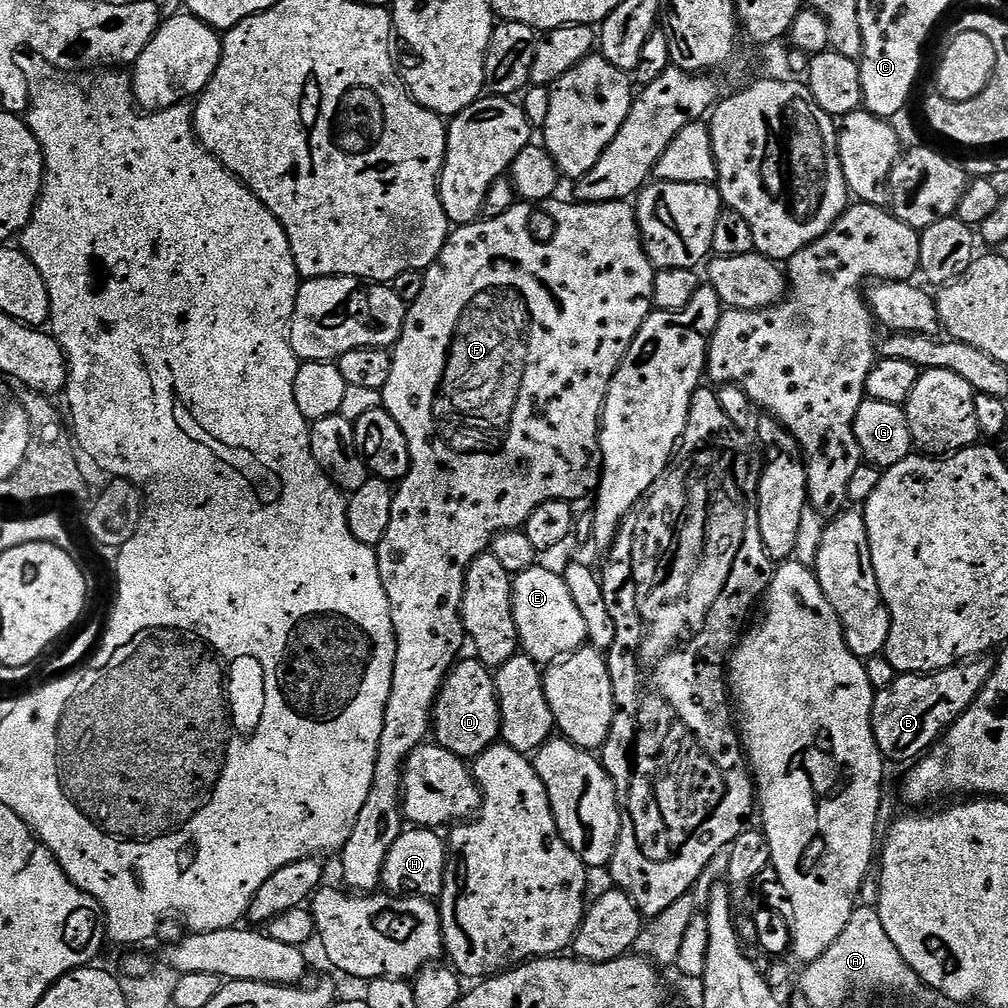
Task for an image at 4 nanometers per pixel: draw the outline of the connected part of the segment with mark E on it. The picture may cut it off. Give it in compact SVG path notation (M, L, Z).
M533 566L524 572L515 573L512 581L512 609L523 655L541 666L547 666L585 647L588 635L586 622L574 598L570 598L570 590L563 575L559 571L551 572L548 568L540 567Z

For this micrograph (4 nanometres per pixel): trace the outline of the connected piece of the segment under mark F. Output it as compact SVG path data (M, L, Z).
M560 198L544 200L541 204L517 202L512 205L510 210L498 214L498 218L490 218L489 220L481 218L475 224L462 224L455 230L449 231L448 240L444 243L443 250L440 251L440 257L424 272L422 294L418 294L416 301L407 305L402 334L398 338L396 345L391 349L392 365L390 366L390 378L382 390L382 407L390 414L390 418L394 418L394 422L398 422L402 434L406 434L406 442L410 450L410 470L404 475L404 479L399 481L398 487L395 489L392 498L392 509L390 510L390 526L386 526L386 534L380 539L380 543L375 545L376 565L380 571L382 586L386 590L386 598L390 598L390 606L392 607L392 621L394 622L394 634L396 635L396 653L394 654L394 678L390 682L390 698L386 702L386 714L382 722L382 738L378 742L378 758L374 766L374 782L370 786L370 794L366 794L366 802L362 806L362 811L358 813L358 822L354 822L354 830L350 830L350 838L338 853L340 868L344 871L343 887L356 894L372 894L381 887L380 875L382 874L382 866L386 862L386 854L390 854L390 846L394 846L394 842L398 842L401 832L405 831L406 821L402 811L404 764L410 758L412 751L419 748L421 744L429 739L432 707L436 704L436 695L440 693L440 688L444 685L444 680L448 677L448 672L453 664L456 663L458 657L463 653L460 651L463 650L464 644L466 648L466 633L464 631L464 623L460 617L460 607L462 606L462 594L464 593L464 575L468 573L470 562L474 562L474 558L478 558L483 552L489 551L492 539L498 533L523 529L524 525L528 523L530 514L534 514L534 510L538 506L542 506L551 500L576 502L579 496L584 496L587 492L588 495L595 493L596 485L600 483L600 441L598 437L600 435L600 414L604 410L604 399L608 393L610 382L618 370L618 366L624 361L624 355L630 350L632 339L635 338L638 330L643 326L644 319L652 315L654 311L652 295L654 294L654 278L656 277L657 269L652 267L650 258L644 249L644 239L640 236L635 207L631 203L622 200L611 200L601 204L571 203L563 204Z

